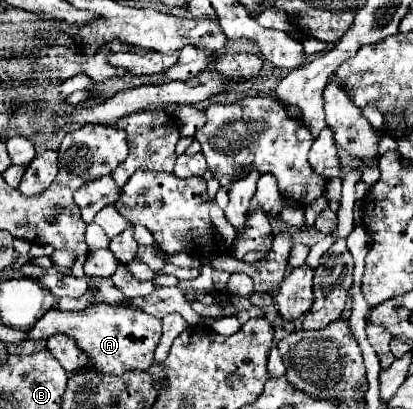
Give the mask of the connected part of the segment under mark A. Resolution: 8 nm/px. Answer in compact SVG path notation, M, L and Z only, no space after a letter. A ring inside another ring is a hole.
M96 302L84 312L46 312L38 324L28 332L30 340L36 338L50 338L56 334L66 334L70 336L78 348L92 360L92 364L104 372L104 374L114 374L122 376L124 372L130 370L140 370L146 372L152 364L154 358L154 348L160 340L162 332L162 322L140 308L128 306L128 304L106 304L106 302Z

